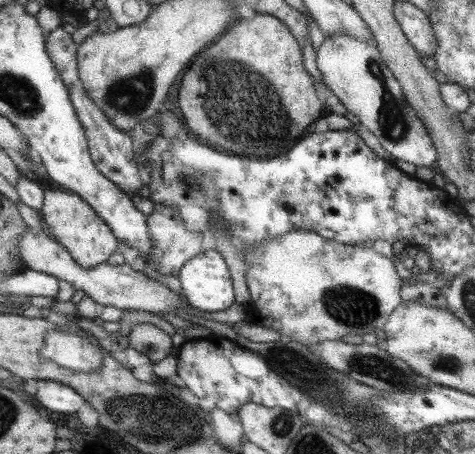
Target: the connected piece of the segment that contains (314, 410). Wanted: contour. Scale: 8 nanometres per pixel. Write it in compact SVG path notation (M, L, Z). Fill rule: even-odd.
M213 334L201 339L187 339L178 341L176 353L176 374L183 380L185 388L198 400L198 407L202 410L218 408L235 417L236 409L248 402L273 408L278 406L285 410L293 410L313 422L325 426L339 426L349 432L351 426L347 422L339 422L339 418L331 416L321 404L311 402L299 390L289 386L279 374L271 372L267 358L260 354L240 347L234 341L217 337Z

